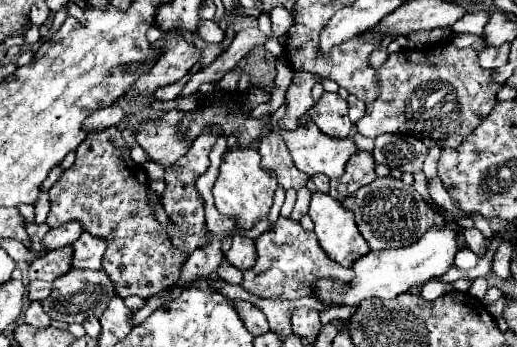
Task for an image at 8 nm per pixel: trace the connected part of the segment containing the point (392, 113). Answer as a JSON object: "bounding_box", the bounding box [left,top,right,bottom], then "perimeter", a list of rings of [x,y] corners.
{"bounding_box":[355,45,501,147],"perimeter":[[[443,45],[441,49],[435,49],[429,55],[413,55],[413,51],[391,53],[377,73],[381,95],[375,103],[367,105],[365,117],[355,123],[357,131],[371,139],[381,133],[415,135],[417,139],[423,139],[427,147],[459,147],[459,143],[463,143],[463,139],[467,139],[467,135],[471,135],[475,127],[491,113],[493,105],[497,103],[495,93],[501,89],[501,85],[495,85],[491,81],[491,71],[479,65],[479,57],[473,47],[455,49],[453,45]]]}

